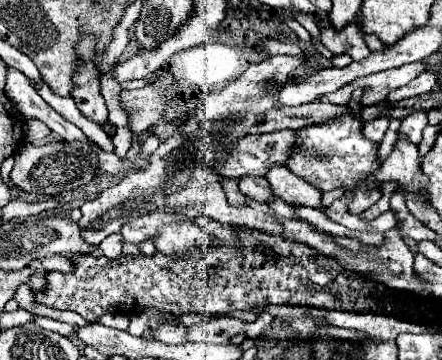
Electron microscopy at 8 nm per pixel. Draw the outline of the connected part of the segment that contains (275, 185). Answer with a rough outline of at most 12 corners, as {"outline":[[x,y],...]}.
{"outline":[[275,164],[265,174],[277,198],[319,206],[319,190]]}

